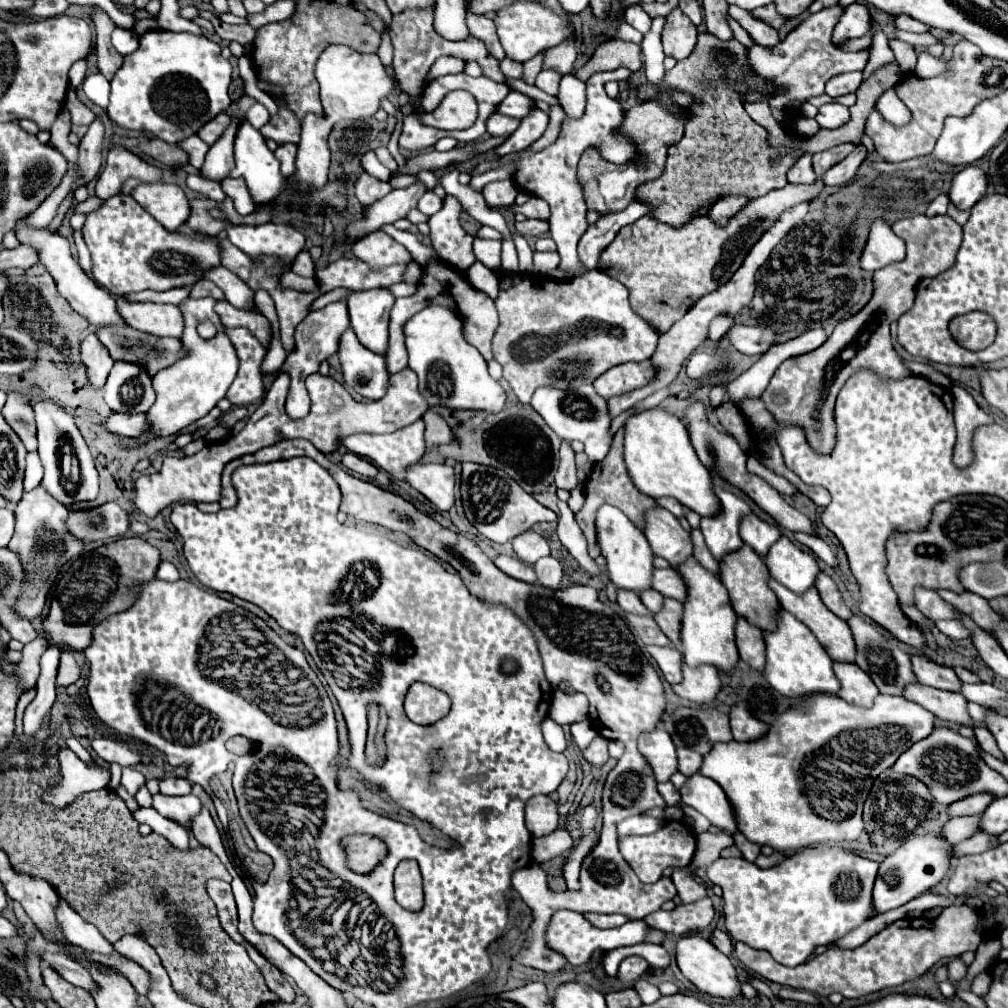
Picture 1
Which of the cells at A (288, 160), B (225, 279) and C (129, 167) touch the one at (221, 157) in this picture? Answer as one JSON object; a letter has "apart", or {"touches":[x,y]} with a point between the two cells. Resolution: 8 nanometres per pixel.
{"A":"apart","B":"apart","C":"apart"}

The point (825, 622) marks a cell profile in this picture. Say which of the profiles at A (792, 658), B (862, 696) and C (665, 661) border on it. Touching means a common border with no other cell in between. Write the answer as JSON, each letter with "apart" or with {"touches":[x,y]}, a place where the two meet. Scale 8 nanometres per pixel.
{"A":{"touches":[811,633]},"B":{"touches":[844,662]},"C":"apart"}

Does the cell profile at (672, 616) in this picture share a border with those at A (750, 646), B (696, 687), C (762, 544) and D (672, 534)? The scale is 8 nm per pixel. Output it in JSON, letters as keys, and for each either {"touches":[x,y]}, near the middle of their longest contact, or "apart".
{"A":"apart","B":"apart","C":"apart","D":"apart"}

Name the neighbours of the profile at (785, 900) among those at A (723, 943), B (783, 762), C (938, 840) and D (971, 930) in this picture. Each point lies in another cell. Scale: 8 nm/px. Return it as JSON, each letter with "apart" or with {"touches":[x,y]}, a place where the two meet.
{"A":{"touches":[729,935]},"B":{"touches":[815,846]},"C":{"touches":[873,888]},"D":{"touches":[772,955]}}

